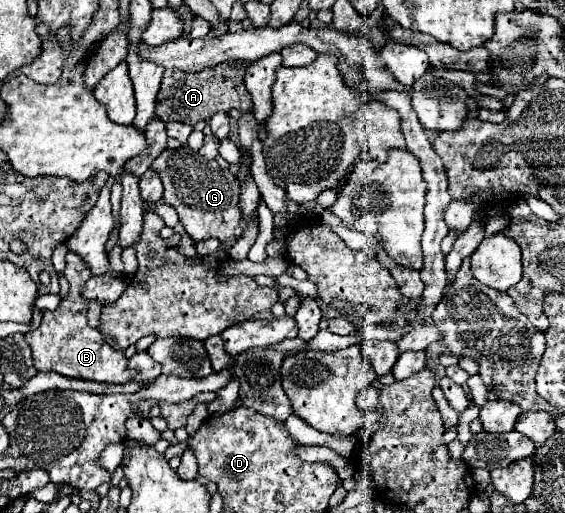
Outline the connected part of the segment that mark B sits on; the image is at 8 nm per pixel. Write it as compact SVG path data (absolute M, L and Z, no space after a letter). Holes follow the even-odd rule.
M73 251L67 253L67 267L65 267L63 275L69 281L67 297L63 297L63 301L59 303L59 307L55 311L43 311L41 325L37 329L25 333L25 339L27 339L27 343L29 343L31 351L33 351L35 369L43 371L43 373L55 371L55 373L59 373L63 377L87 379L87 381L97 381L97 383L115 383L117 385L117 383L131 381L137 375L137 371L127 367L125 353L113 349L111 345L107 345L103 341L103 335L95 327L91 327L87 323L89 301L83 299L81 287L91 277L91 271L87 271L83 259L79 259L79 255L75 255ZM57 341L59 341L59 345L57 345Z

